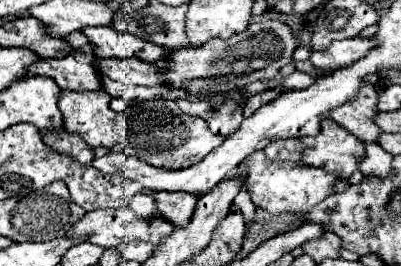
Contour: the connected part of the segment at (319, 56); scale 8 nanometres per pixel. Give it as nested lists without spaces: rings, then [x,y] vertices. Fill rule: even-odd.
[[[355,36],[355,38],[339,40],[339,42],[333,42],[329,46],[329,50],[313,52],[311,54],[311,62],[313,62],[315,68],[323,68],[323,70],[325,68],[331,68],[331,70],[337,70],[337,68],[349,66],[355,60],[363,58],[373,46],[375,46],[375,38]]]

